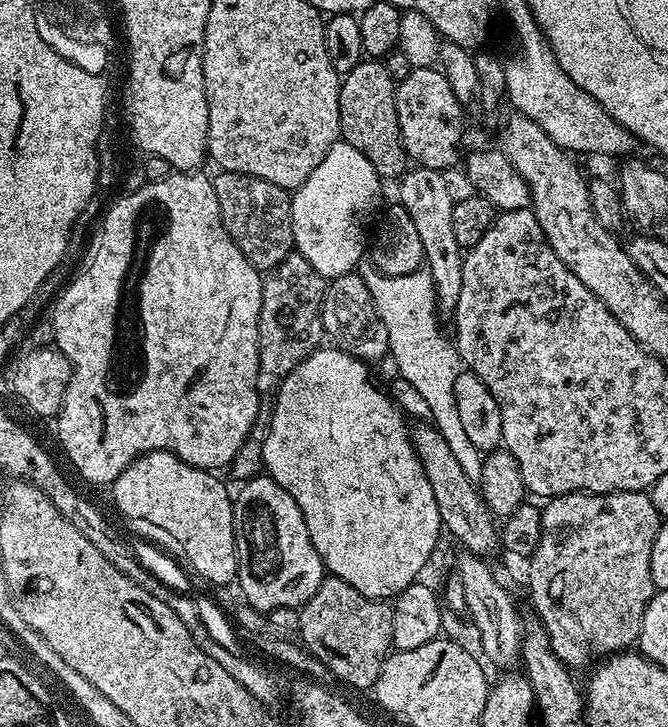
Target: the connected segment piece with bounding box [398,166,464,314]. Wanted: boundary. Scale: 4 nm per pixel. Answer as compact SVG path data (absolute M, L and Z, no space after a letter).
M412 166L399 177L399 207L410 214L410 222L414 222L414 230L418 230L418 239L424 247L424 264L434 282L436 291L436 307L441 313L455 313L458 306L458 294L462 294L462 266L464 252L454 238L452 213L454 197L452 188L443 171L439 168L421 168Z

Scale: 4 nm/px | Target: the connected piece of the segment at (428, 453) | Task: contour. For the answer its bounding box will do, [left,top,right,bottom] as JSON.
[410,422,501,558]

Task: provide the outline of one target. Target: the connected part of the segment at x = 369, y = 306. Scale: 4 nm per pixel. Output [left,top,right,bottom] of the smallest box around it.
[321,271,389,364]

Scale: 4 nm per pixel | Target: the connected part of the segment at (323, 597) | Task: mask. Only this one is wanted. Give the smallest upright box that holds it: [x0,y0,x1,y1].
[299,574,393,689]

